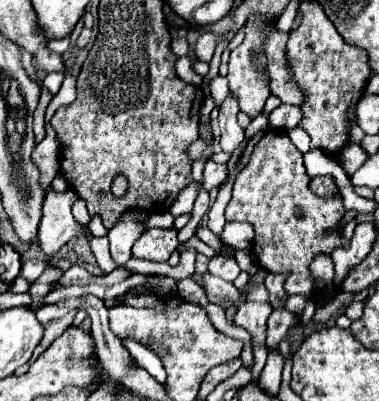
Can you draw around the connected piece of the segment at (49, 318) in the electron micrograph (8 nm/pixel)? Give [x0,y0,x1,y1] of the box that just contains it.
[31,299,81,361]

